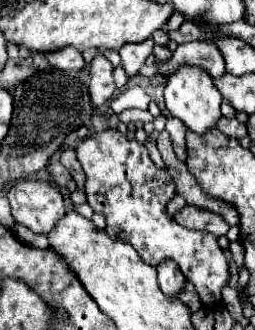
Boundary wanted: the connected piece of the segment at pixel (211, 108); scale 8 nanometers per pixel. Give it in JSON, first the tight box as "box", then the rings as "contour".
{"box":[164,67,222,135],"contour":[[[180,67],[176,73],[172,73],[164,89],[164,99],[170,115],[178,117],[192,133],[198,133],[198,135],[204,135],[206,131],[216,127],[218,119],[222,117],[220,113],[222,95],[216,91],[212,77],[198,67]]]}

